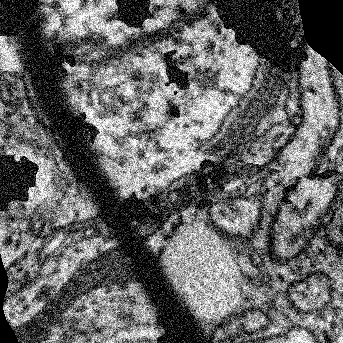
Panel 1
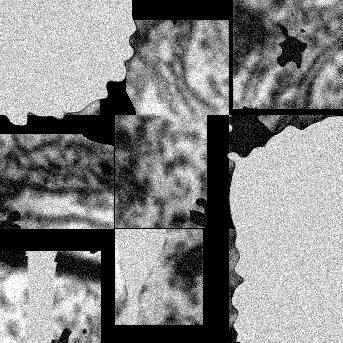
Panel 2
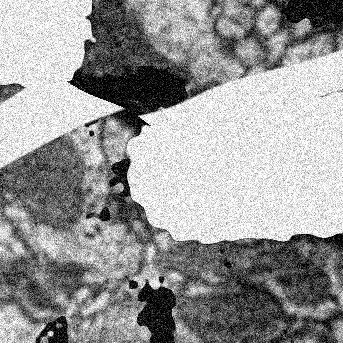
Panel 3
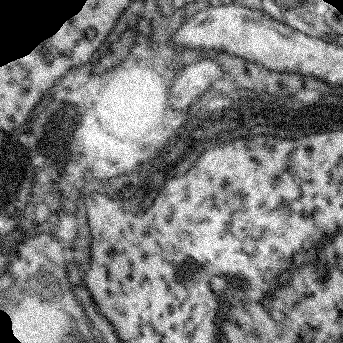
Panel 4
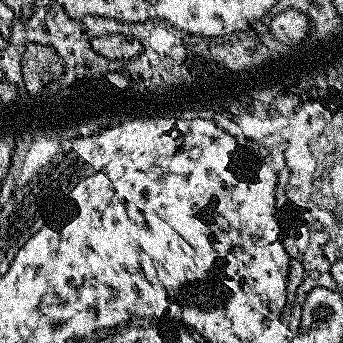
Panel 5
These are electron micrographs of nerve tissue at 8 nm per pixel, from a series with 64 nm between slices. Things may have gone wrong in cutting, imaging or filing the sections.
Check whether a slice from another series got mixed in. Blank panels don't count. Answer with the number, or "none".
3

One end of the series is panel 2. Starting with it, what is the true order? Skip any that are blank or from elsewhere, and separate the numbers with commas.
2, 1, 4, 5

